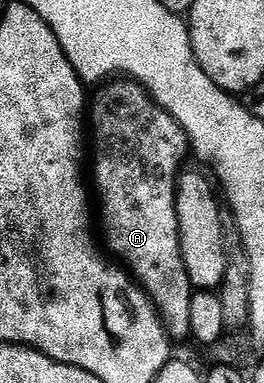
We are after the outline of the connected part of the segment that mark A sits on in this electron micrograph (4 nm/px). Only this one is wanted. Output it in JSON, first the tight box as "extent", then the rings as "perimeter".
{"extent":[90,77,194,340],"perimeter":[[[127,77],[105,82],[97,91],[100,92],[90,99],[90,143],[96,146],[96,187],[101,195],[100,215],[104,218],[107,250],[117,255],[115,258],[127,268],[131,278],[152,300],[169,340],[187,340],[192,334],[190,301],[194,288],[182,261],[176,212],[176,180],[185,166],[184,158],[190,155],[188,135],[182,125],[178,125],[170,113],[158,106],[140,84]]]}

